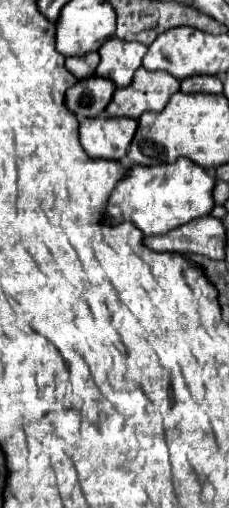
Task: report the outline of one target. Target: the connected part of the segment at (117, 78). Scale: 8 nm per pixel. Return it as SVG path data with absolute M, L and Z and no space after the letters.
M109 38L101 48L101 62L97 74L113 80L117 88L131 84L135 70L141 66L141 60L147 52L147 46L141 42L125 42L119 38Z

